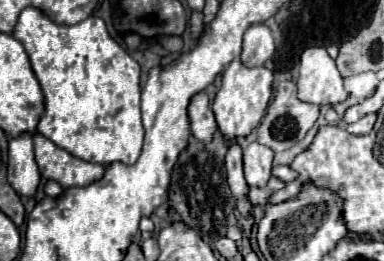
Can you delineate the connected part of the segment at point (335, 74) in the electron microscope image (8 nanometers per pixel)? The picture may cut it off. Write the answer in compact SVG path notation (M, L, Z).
M306 48L300 56L298 98L308 104L334 106L348 98L342 76L324 48Z

